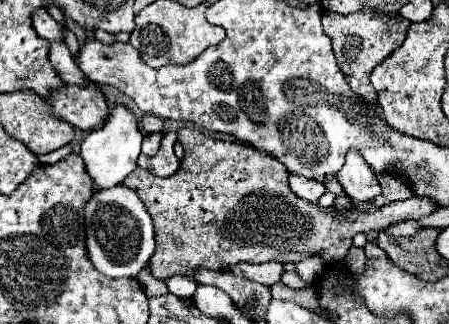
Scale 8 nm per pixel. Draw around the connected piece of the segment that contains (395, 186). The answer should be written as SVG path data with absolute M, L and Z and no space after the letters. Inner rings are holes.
M384 175L384 179L378 179L378 181L382 185L382 195L372 201L374 205L388 205L392 201L412 197L412 191L408 191L408 187L404 187L404 183L400 183L400 179L392 179L390 175Z

